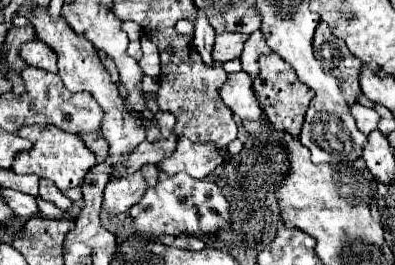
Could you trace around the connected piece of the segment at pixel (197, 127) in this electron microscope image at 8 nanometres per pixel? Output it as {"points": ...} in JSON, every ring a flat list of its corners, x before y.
{"points":[[158,46,158,50,162,74,158,78,160,88,156,92,156,102,160,110,176,116,174,134,188,136,194,142,210,142,218,150,226,152,228,144,238,134,238,126,230,108,226,108,218,96,218,88,226,82,224,68,208,68,190,46]]}

